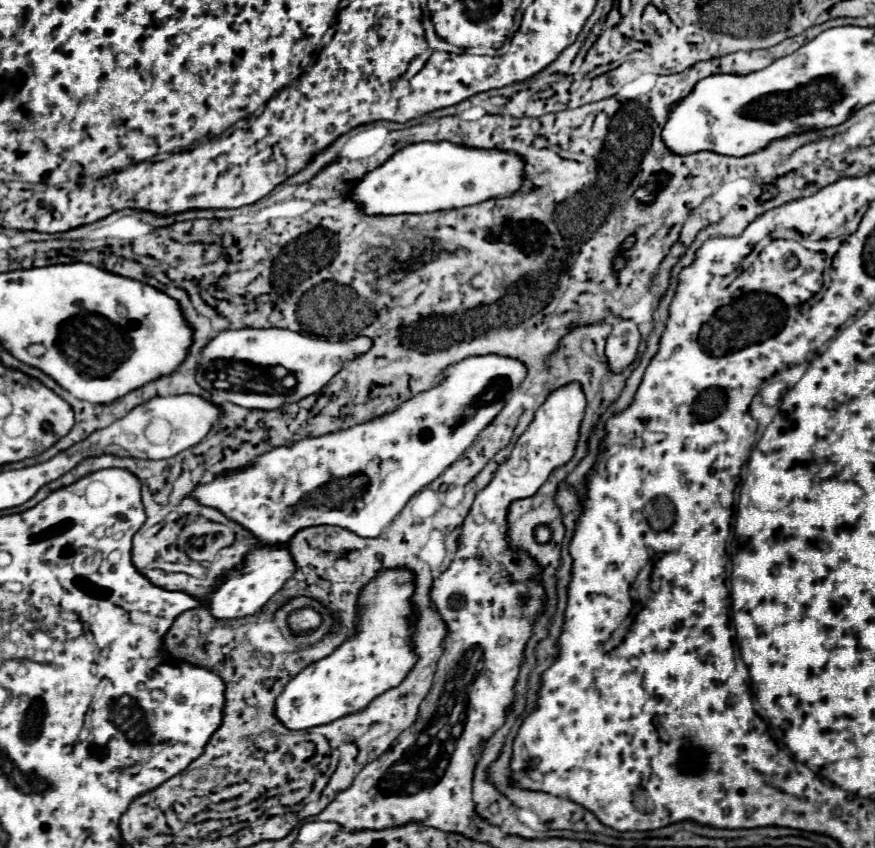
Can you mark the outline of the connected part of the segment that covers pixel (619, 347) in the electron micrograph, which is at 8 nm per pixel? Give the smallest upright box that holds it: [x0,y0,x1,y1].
[608,319,640,371]

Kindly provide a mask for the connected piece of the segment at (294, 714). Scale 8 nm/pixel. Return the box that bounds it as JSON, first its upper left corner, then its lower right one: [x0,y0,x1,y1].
[274,569,416,731]

